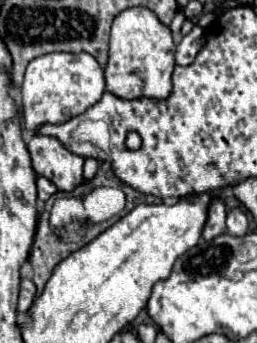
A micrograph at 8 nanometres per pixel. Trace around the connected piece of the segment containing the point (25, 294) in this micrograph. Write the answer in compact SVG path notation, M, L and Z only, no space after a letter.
M21 279L21 287L19 287L19 305L17 305L17 311L21 313L27 313L31 303L33 303L33 297L35 297L35 285L31 279Z

